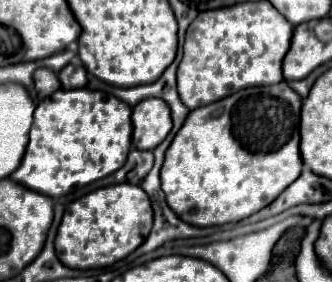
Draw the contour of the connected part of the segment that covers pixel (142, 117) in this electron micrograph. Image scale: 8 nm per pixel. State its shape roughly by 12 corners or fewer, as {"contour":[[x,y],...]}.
{"contour":[[168,104],[132,108],[132,146],[154,150],[172,130]]}

